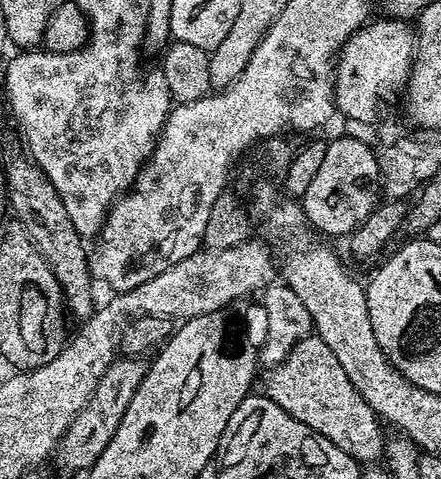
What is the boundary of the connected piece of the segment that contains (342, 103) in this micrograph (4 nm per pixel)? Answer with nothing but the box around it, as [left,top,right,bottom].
[335,16,417,122]

